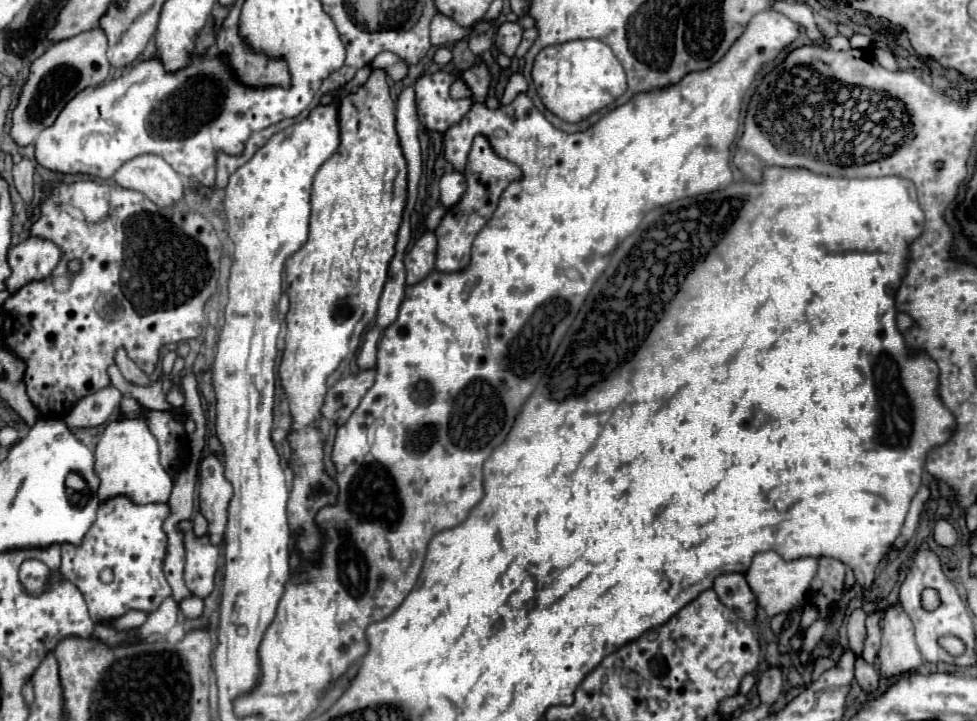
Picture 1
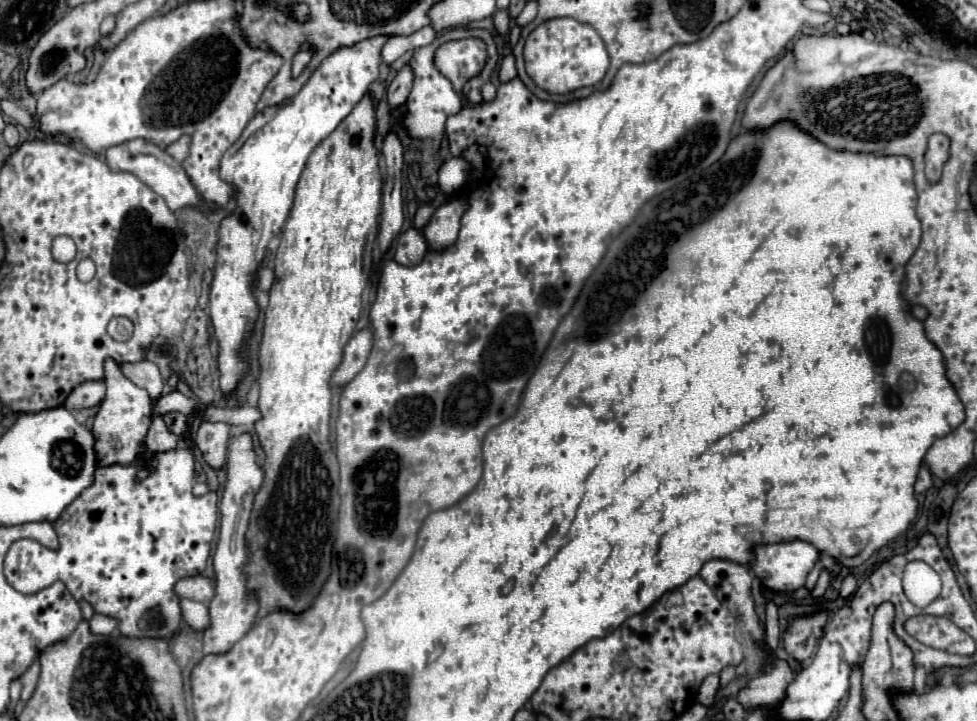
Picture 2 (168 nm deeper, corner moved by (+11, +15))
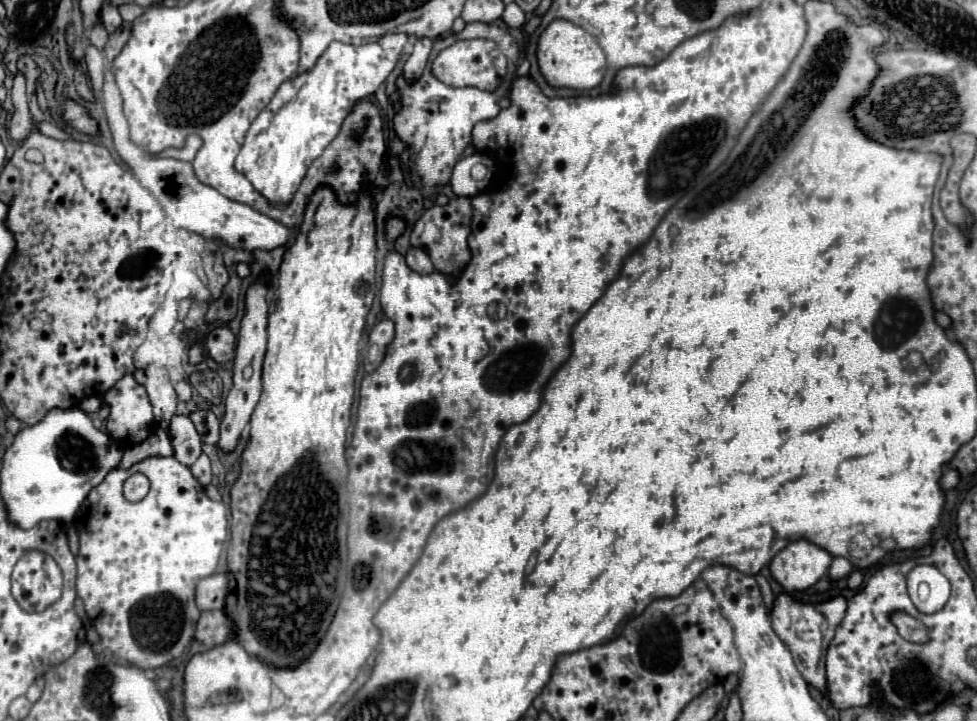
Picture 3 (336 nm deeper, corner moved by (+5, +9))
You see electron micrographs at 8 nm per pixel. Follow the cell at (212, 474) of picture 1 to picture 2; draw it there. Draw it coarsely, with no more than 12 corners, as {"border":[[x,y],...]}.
{"border":[[201,424],[195,440],[203,458],[219,468],[227,458],[231,426]]}

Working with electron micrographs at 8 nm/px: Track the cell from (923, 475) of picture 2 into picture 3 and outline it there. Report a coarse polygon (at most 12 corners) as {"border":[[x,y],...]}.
{"border":[[945,468],[941,488],[951,490],[959,482],[959,474],[953,468]]}

